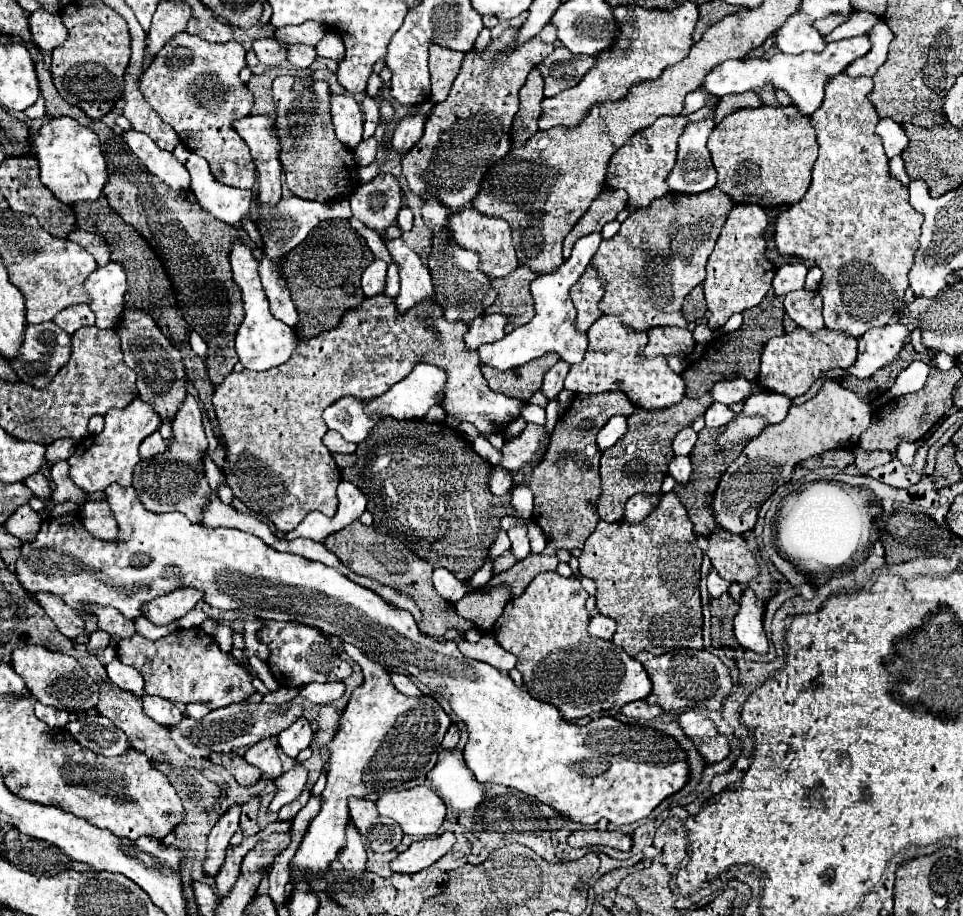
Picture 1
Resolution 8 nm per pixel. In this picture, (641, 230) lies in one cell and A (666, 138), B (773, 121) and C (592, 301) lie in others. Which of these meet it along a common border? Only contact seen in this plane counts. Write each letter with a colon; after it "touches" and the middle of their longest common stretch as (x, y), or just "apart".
A: touches (653, 201)
B: touches (726, 193)
C: touches (603, 285)

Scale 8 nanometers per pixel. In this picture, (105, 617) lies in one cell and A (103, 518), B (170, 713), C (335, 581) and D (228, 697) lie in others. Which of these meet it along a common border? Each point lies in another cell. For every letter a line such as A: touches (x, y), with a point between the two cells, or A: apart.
A: apart
B: apart
C: touches (105, 605)
D: touches (129, 637)

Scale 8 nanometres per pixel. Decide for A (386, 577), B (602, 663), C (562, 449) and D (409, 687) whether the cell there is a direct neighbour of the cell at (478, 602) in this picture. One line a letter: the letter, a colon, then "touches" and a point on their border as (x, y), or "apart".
A: touches (463, 616)
B: touches (501, 614)
C: touches (498, 587)
D: apart

